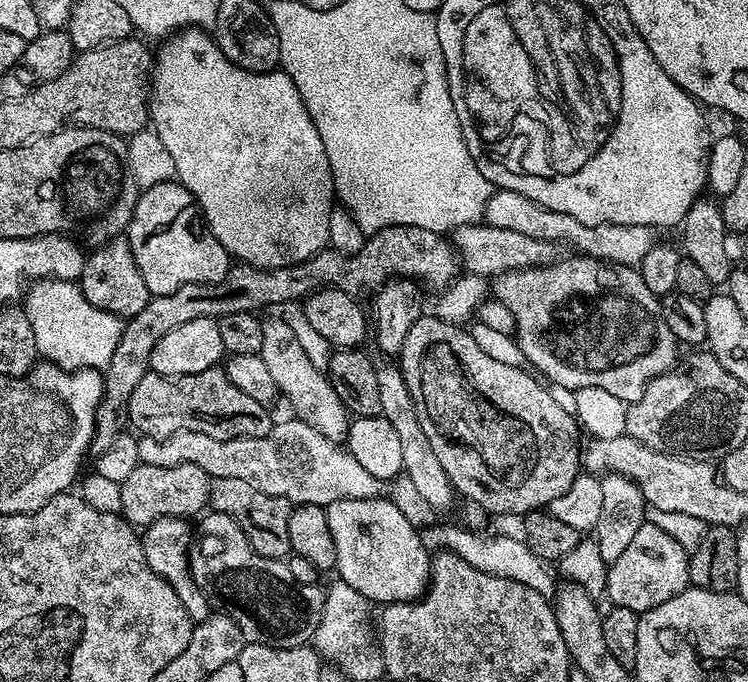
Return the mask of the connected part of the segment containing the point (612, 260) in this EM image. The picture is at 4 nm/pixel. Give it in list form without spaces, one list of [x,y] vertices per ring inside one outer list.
[[[503,190],[493,191],[486,202],[483,223],[490,226],[502,226],[502,230],[514,230],[517,234],[526,234],[526,238],[545,240],[557,246],[569,244],[572,250],[585,256],[593,256],[596,260],[605,261],[613,266],[639,265],[650,250],[657,247],[657,229],[650,226],[630,226],[629,224],[603,224],[590,226],[586,222],[578,222],[578,218],[570,218],[570,214],[558,214],[558,210],[550,210],[530,198],[517,192]]]

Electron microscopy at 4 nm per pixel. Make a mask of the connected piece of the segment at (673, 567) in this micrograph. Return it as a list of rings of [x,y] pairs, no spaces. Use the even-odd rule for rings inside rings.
[[[646,522],[638,530],[638,534],[634,534],[625,552],[609,565],[607,599],[612,599],[611,603],[617,608],[634,610],[638,614],[648,612],[654,606],[662,606],[662,602],[670,602],[670,598],[677,596],[683,588],[689,587],[689,559],[686,549],[678,542],[674,542],[674,538],[666,534],[666,530],[658,530],[658,526]]]

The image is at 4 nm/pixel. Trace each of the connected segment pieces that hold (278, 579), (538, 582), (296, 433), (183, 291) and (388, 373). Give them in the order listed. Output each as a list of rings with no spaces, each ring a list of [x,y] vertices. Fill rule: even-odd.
[[[221,512],[205,515],[204,518],[200,528],[198,524],[198,543],[191,549],[188,568],[194,582],[198,582],[198,590],[206,594],[209,609],[215,610],[221,616],[229,616],[247,643],[265,644],[275,648],[293,648],[308,644],[315,637],[318,622],[324,613],[325,589],[320,584],[306,586],[295,580],[284,560],[258,554],[254,546],[250,546],[246,534],[242,534],[242,526],[234,522],[234,518]]]
[[[439,522],[421,527],[419,533],[420,541],[429,552],[450,551],[462,558],[463,561],[469,562],[470,566],[474,566],[476,570],[481,570],[482,573],[520,582],[522,585],[530,586],[532,590],[536,590],[538,594],[542,594],[548,599],[553,599],[556,594],[558,584],[546,570],[547,565],[530,550],[522,538],[512,536],[488,538],[473,534],[466,528],[456,528],[450,524],[439,524]]]
[[[291,418],[273,423],[272,434],[262,438],[219,440],[210,434],[182,431],[165,440],[140,436],[138,454],[142,464],[150,466],[182,466],[193,464],[209,478],[242,478],[251,480],[258,490],[285,496],[292,504],[327,506],[339,500],[366,498],[375,500],[386,492],[385,481],[363,468],[339,443],[326,439],[305,420]]]
[[[386,226],[371,233],[357,253],[344,255],[341,252],[325,250],[303,260],[281,268],[256,268],[243,262],[229,267],[222,282],[206,282],[178,286],[170,294],[149,298],[146,306],[138,314],[127,317],[122,338],[110,362],[102,370],[104,377],[104,396],[98,402],[96,425],[92,434],[91,451],[98,454],[118,438],[118,434],[129,427],[128,407],[134,386],[150,371],[150,354],[158,341],[170,334],[170,330],[194,322],[194,318],[207,316],[219,318],[226,314],[243,312],[259,313],[260,308],[283,306],[303,301],[311,292],[323,288],[337,288],[343,292],[360,294],[367,288],[379,290],[389,280],[411,278],[421,285],[443,290],[461,275],[460,258],[453,248],[451,239],[445,238],[434,230],[422,230],[422,226]]]
[[[381,363],[376,370],[378,398],[382,402],[380,415],[388,419],[390,426],[394,426],[394,430],[398,434],[400,445],[402,445],[403,475],[414,482],[414,488],[418,490],[418,494],[422,494],[422,498],[433,510],[448,508],[452,504],[454,489],[448,480],[446,470],[442,470],[442,462],[438,462],[438,454],[434,454],[434,450],[430,450],[430,441],[426,438],[426,434],[418,422],[418,410],[412,397],[413,389],[395,363],[384,363],[388,364]]]

